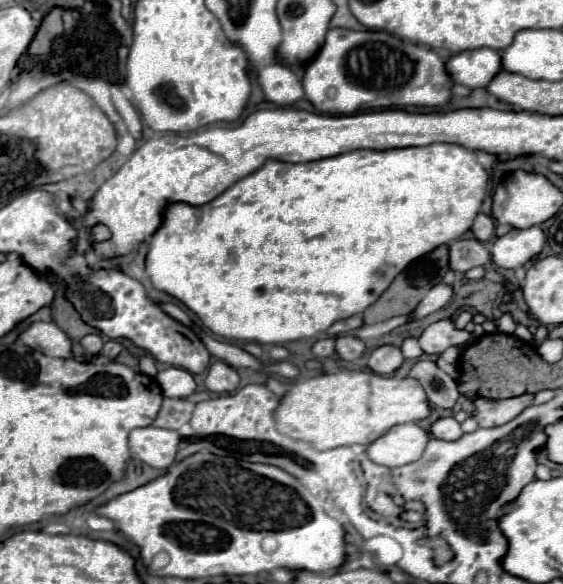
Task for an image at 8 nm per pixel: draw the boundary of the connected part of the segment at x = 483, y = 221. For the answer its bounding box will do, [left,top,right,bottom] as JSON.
[472,214,494,242]

